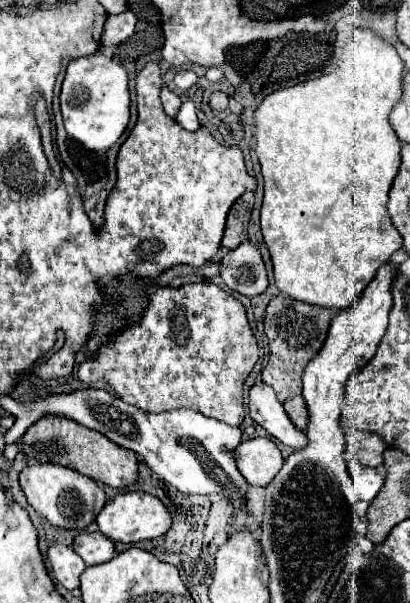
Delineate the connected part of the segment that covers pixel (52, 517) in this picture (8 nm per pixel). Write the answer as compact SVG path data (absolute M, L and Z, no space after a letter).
M59 464L27 466L19 474L19 482L27 496L27 502L39 512L39 516L43 516L45 520L49 520L53 526L59 526L59 528L71 530L71 528L85 528L93 524L95 516L107 502L105 492L97 486L95 480Z

